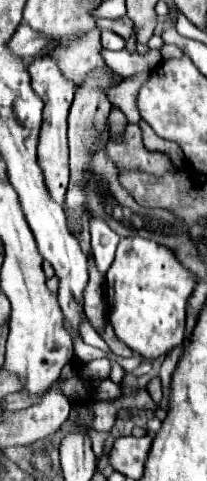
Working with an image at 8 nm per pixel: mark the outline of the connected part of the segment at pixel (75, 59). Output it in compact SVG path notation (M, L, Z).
M96 28L86 34L86 38L78 38L78 42L66 46L66 50L54 50L54 56L58 58L58 66L62 66L64 74L80 86L90 70L104 66L100 48L100 30Z

